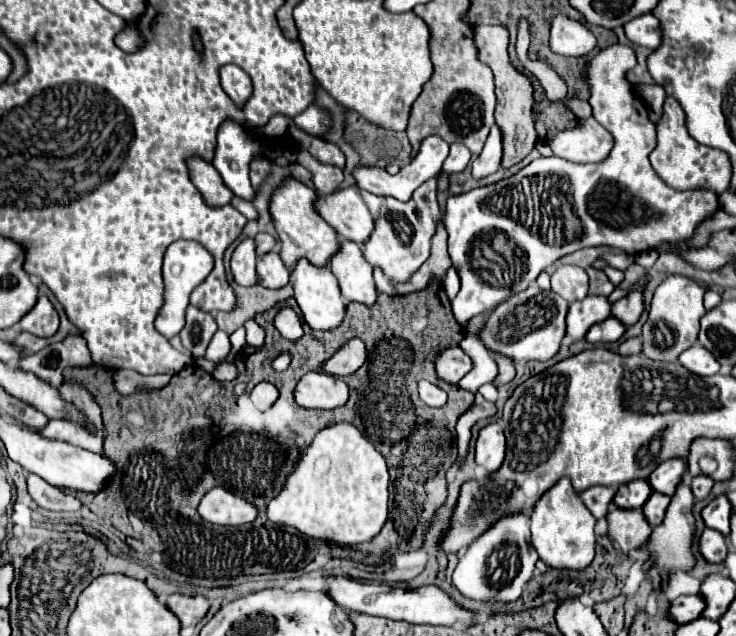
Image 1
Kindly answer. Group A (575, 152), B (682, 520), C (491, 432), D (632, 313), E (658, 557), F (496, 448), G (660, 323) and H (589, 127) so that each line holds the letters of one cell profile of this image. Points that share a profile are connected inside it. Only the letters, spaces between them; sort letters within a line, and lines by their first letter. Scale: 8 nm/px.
A H
B E
C F
D
G

